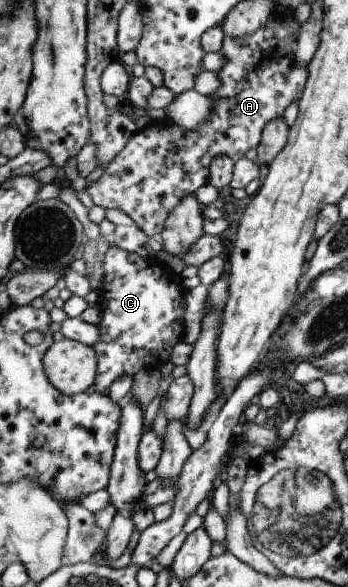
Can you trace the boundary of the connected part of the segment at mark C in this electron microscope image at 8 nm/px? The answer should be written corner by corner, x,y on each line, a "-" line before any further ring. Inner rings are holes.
115,245
111,246
105,256
105,283
103,289
100,289
107,301
107,309
103,310
103,319
99,325
101,341
99,345
95,345
99,373
94,383
97,392
104,394
110,391
117,377
134,377
139,371
145,370
145,367
159,368
163,363
171,361
175,345
187,340
184,322
187,311
185,289
182,274
178,274
173,268

